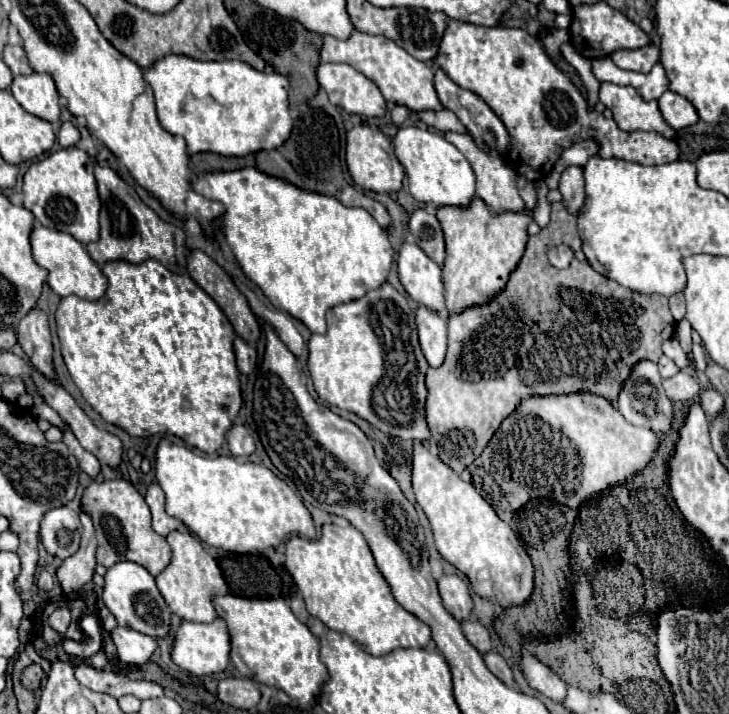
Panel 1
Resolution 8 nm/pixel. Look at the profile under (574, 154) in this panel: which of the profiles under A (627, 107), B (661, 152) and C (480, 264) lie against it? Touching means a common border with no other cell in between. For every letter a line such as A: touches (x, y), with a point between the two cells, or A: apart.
A: apart
B: touches (574, 143)
C: apart

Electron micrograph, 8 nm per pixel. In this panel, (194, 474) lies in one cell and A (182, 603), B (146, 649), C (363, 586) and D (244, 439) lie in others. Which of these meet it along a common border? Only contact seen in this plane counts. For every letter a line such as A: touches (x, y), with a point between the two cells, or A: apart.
A: touches (198, 537)
B: apart
C: touches (301, 536)
D: touches (238, 457)

